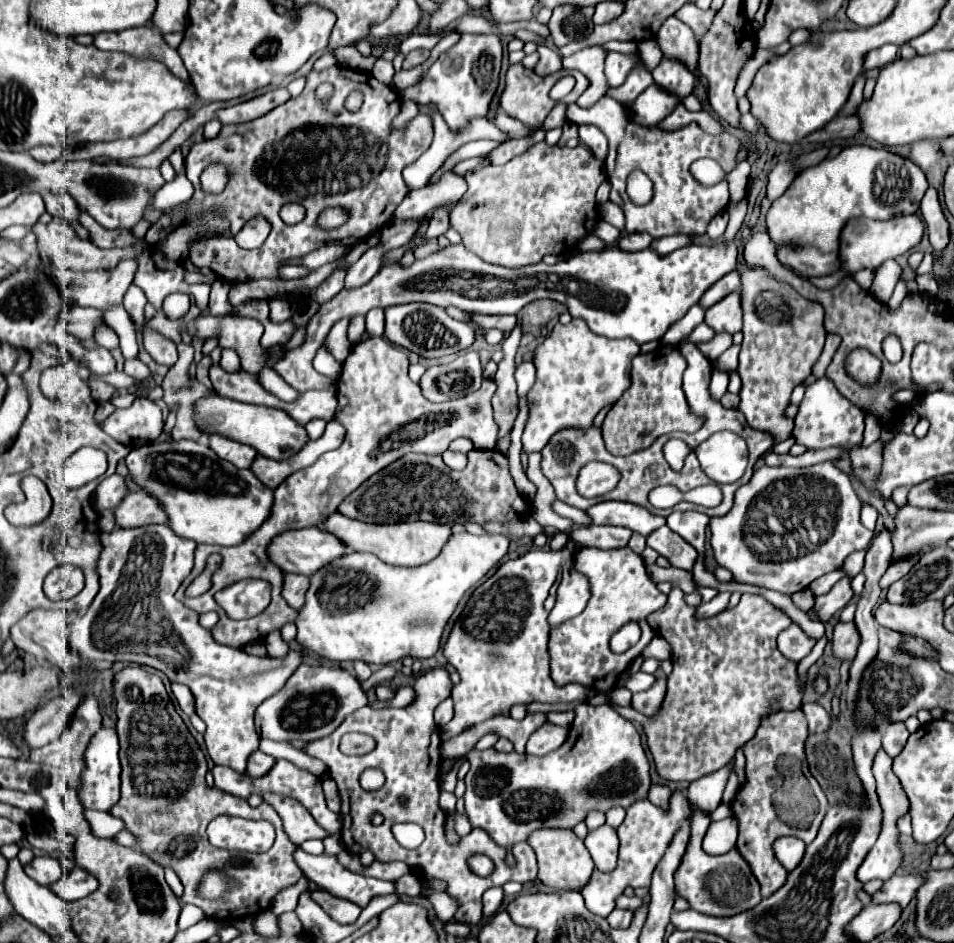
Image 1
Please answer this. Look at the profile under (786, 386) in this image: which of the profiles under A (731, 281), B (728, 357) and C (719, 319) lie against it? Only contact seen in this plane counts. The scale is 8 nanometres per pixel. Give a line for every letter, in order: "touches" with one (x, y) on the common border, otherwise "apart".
A: touches (739, 280)
B: touches (738, 358)
C: touches (741, 309)

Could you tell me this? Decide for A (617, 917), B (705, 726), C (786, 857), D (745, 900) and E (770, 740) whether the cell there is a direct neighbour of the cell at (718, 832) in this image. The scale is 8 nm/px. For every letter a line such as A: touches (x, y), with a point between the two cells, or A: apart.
A: apart
B: apart
C: apart
D: touches (706, 851)
E: touches (737, 830)

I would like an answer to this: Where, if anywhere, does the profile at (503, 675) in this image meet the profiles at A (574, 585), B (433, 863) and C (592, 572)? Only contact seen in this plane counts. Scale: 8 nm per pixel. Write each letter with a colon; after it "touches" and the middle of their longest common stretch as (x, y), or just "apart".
A: touches (548, 621)
B: touches (440, 734)
C: touches (583, 684)

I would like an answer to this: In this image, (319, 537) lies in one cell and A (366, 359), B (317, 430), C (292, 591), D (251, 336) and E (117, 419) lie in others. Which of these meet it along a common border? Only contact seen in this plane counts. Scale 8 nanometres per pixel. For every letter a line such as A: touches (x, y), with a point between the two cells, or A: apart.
A: touches (275, 536)
B: apart
C: touches (297, 573)
D: apart
E: apart

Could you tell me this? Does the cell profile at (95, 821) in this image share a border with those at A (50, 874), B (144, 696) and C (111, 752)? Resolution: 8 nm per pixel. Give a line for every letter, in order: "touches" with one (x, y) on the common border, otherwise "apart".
A: apart
B: touches (117, 817)
C: touches (95, 809)

